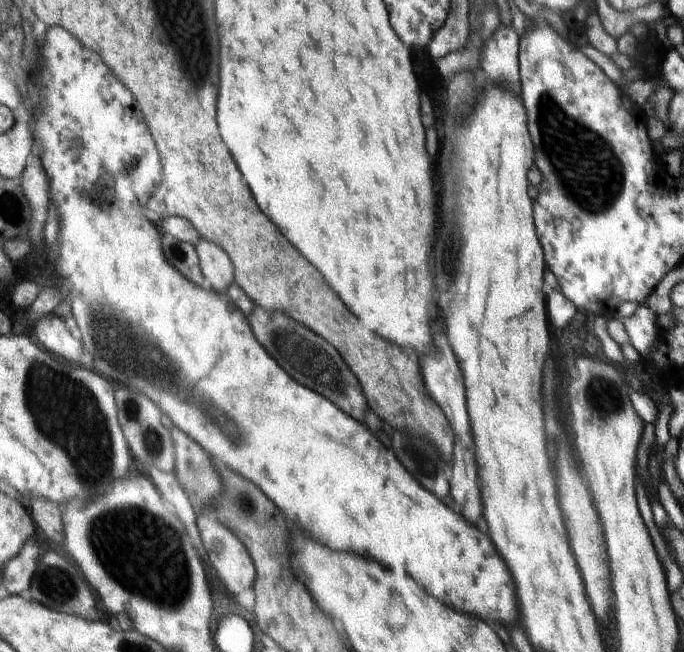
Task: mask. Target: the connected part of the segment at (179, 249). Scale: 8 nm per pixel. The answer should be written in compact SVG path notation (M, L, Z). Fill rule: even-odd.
M163 232L160 242L162 242L162 254L172 268L176 268L184 278L188 278L194 284L206 285L195 247Z

